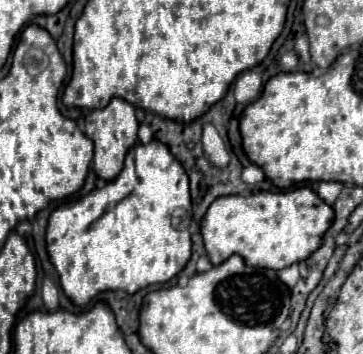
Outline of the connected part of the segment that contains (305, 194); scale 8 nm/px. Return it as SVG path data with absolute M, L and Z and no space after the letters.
M300 187L286 193L260 191L248 197L218 197L206 211L200 231L204 247L214 265L224 263L230 255L240 255L252 267L284 269L292 263L306 261L322 247L324 233L334 221L332 205L324 203L312 189Z

